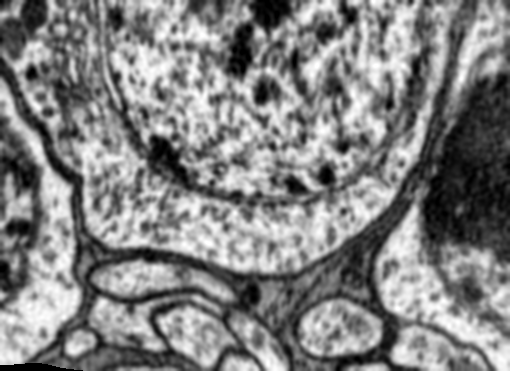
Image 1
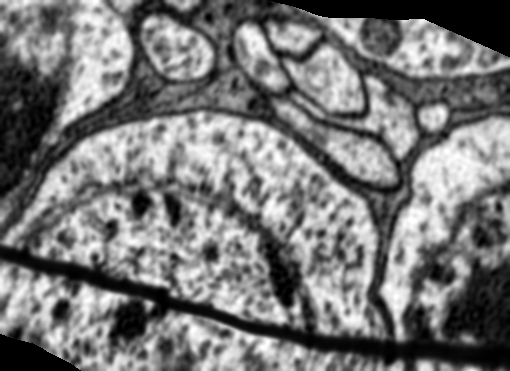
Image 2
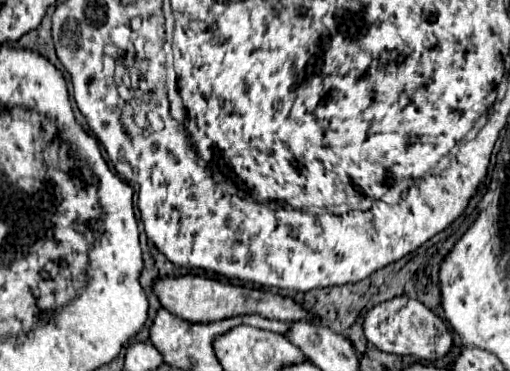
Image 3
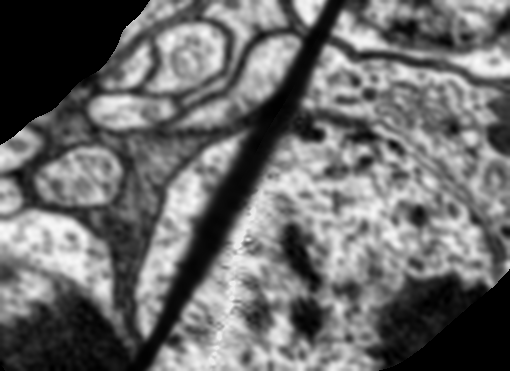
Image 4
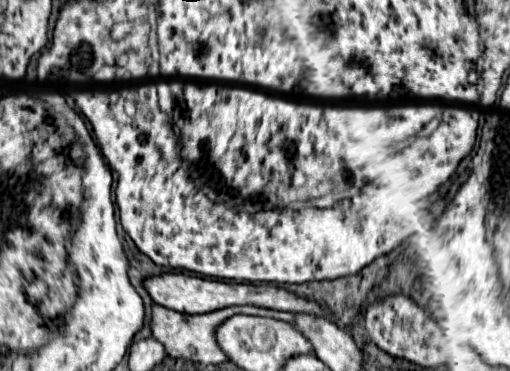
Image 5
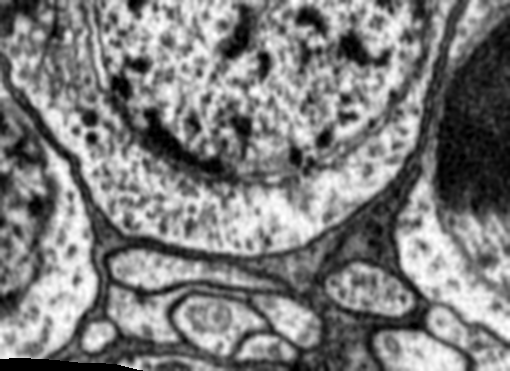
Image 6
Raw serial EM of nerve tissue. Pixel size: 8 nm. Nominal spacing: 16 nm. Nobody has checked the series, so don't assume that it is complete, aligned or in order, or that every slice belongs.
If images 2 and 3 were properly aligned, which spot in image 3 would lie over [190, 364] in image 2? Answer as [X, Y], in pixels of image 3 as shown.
[273, 7]

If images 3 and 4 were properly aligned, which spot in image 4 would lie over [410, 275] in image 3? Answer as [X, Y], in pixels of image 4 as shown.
[131, 220]

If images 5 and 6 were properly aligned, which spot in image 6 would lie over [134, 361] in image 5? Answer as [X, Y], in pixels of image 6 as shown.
[85, 341]

